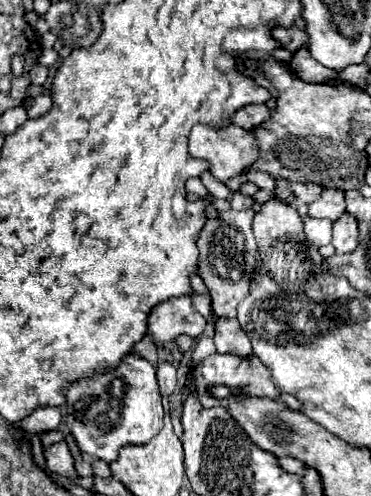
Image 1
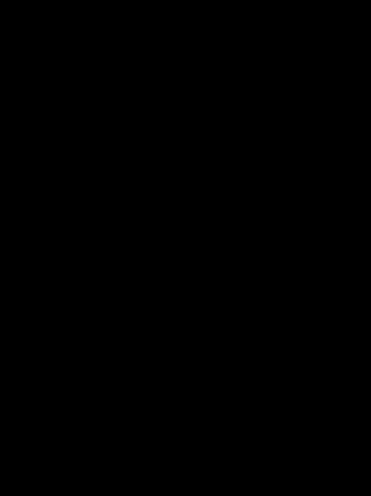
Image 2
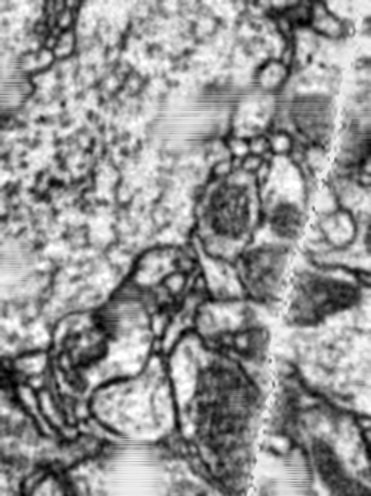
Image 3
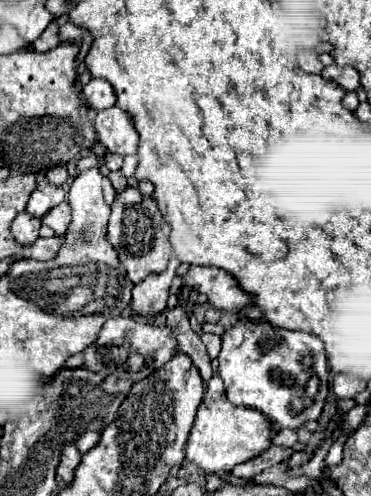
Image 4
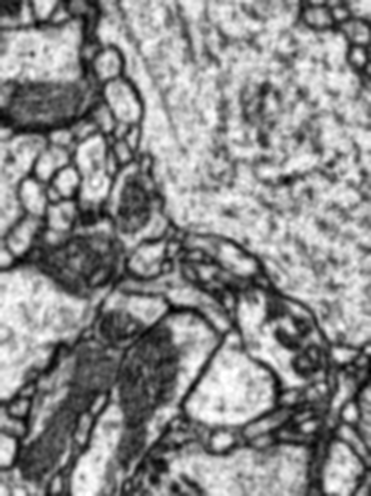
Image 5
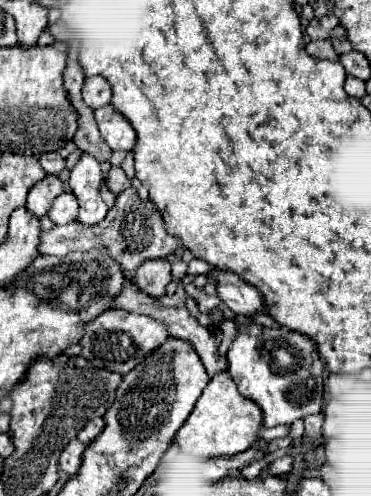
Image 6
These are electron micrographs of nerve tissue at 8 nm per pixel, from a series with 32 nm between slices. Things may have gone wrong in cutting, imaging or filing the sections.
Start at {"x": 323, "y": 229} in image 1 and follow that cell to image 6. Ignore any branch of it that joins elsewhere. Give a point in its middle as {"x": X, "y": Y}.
{"x": 65, "y": 209}

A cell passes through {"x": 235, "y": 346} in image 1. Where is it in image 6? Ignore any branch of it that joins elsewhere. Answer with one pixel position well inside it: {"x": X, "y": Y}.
{"x": 153, "y": 275}

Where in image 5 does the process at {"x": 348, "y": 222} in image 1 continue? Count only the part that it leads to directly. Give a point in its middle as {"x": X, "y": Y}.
{"x": 34, "y": 198}

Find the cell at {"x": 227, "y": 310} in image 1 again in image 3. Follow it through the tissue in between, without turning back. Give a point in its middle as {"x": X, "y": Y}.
{"x": 229, "y": 210}

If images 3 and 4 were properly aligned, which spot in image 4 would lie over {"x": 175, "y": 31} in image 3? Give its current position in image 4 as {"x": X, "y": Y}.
{"x": 193, "y": 51}

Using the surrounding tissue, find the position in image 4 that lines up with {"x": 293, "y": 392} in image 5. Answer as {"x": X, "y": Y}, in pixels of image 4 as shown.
{"x": 280, "y": 434}

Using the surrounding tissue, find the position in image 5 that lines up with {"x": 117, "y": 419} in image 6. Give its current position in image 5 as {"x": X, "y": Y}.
{"x": 121, "y": 391}

